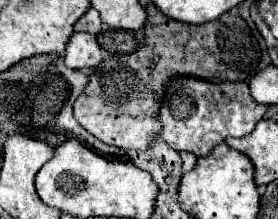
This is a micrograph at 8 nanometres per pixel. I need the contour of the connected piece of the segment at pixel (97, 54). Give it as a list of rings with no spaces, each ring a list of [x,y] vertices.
[[[75,32],[67,44],[65,64],[69,68],[93,68],[101,62],[101,46],[93,34]]]

